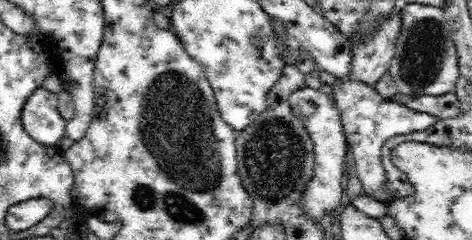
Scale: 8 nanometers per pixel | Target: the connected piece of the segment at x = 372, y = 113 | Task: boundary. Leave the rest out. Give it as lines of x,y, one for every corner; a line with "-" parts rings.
349,76
336,79
332,86
332,95
334,95
336,109
341,114
347,144
354,154
357,177
362,183
365,194
390,204
394,195
388,189
388,177
381,161
381,146
394,135
426,130
438,118
434,115
419,114
405,105
396,104
382,97
375,87
354,81

